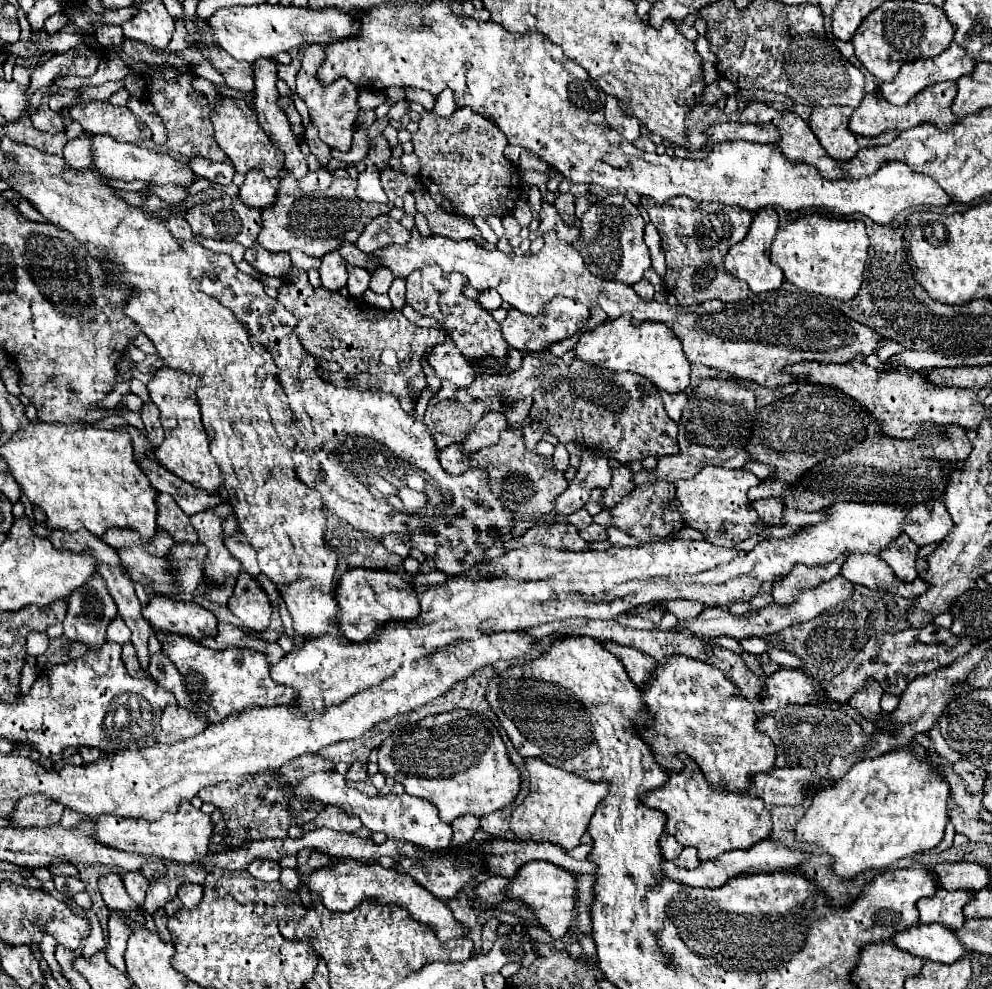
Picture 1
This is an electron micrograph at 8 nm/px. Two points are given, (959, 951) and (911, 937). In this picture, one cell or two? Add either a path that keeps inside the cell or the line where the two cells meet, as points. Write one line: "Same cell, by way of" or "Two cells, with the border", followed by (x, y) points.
Same cell, by way of (934, 944)

